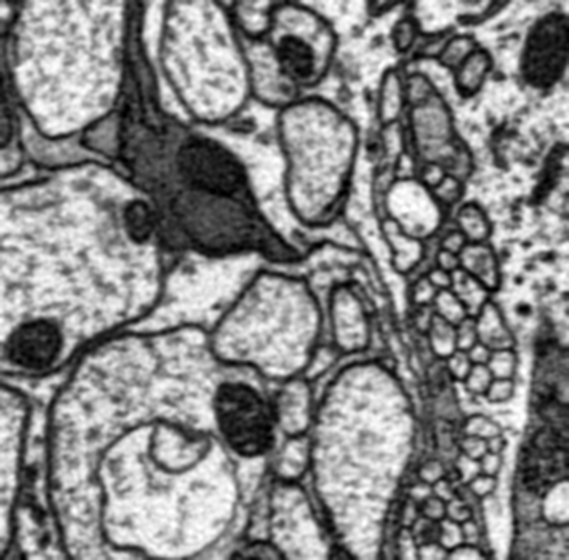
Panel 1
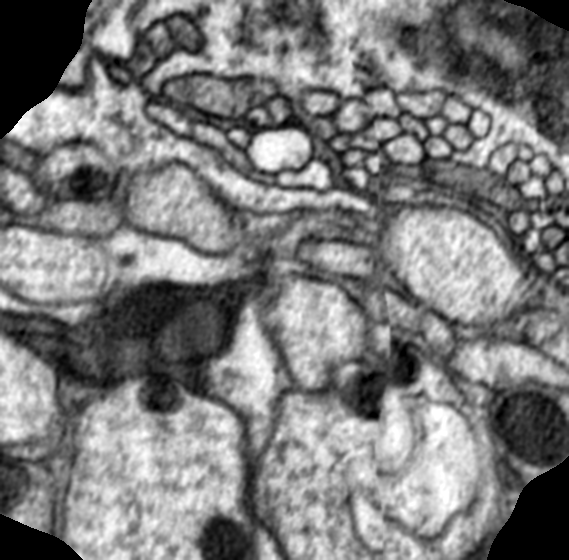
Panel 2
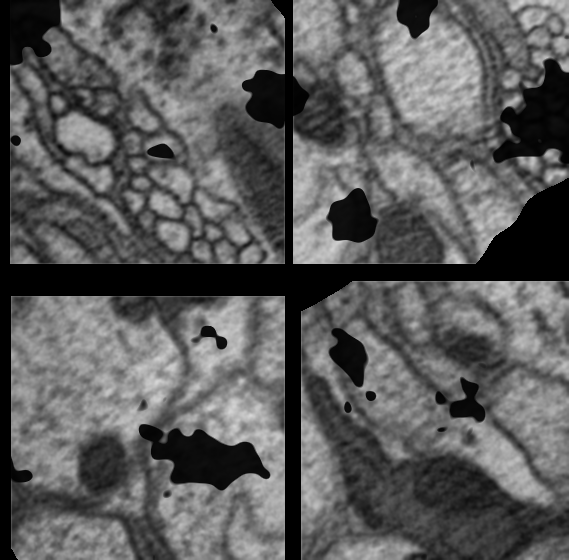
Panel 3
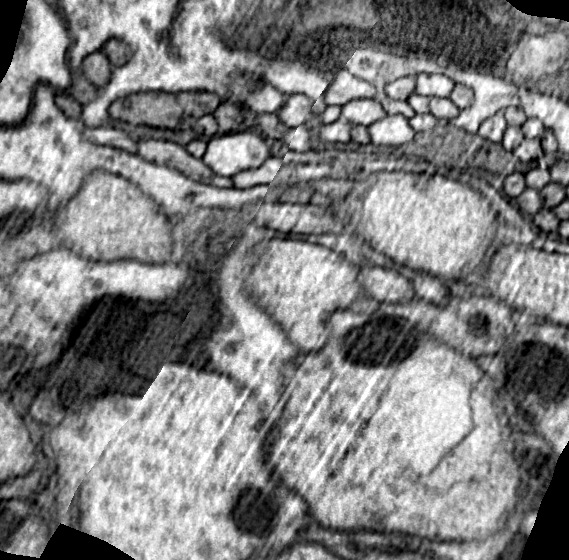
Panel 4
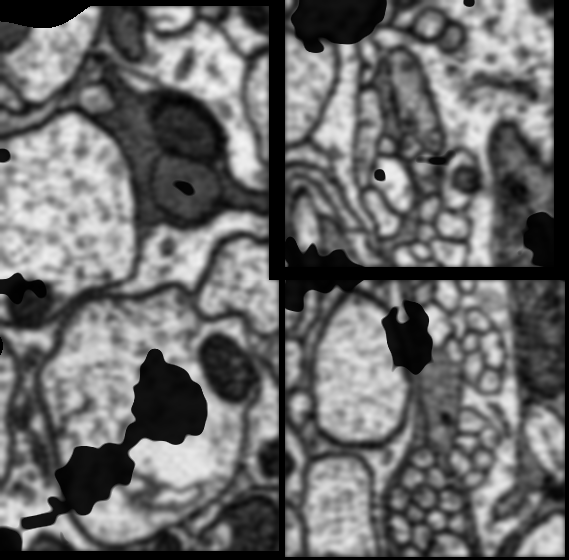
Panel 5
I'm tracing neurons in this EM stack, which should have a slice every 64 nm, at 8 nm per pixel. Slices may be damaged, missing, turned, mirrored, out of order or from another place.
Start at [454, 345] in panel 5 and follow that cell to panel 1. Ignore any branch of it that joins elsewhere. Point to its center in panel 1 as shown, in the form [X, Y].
[460, 366]

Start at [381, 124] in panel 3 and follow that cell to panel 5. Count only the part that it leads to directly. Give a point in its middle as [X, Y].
[300, 405]

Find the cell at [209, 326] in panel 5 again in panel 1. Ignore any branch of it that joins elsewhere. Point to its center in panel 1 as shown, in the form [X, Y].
[175, 378]

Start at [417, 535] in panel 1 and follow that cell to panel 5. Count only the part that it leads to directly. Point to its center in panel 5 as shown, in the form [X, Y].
[416, 516]

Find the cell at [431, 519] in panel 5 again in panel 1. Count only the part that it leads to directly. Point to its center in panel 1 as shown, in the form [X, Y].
[451, 533]

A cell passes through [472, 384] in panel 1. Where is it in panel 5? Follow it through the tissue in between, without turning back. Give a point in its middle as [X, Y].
[472, 369]

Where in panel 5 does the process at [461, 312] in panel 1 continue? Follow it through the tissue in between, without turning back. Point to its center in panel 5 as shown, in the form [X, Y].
[446, 292]

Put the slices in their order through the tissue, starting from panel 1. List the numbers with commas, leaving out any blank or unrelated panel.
1, 2, 3, 4, 5

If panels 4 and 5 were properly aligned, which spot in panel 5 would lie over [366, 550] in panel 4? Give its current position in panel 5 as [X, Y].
[28, 427]

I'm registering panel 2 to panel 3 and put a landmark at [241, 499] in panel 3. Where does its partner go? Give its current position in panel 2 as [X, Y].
[354, 496]

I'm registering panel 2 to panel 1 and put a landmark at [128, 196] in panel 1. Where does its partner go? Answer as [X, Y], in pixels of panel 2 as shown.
[139, 397]

